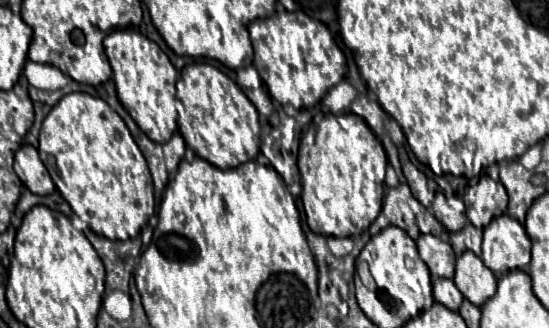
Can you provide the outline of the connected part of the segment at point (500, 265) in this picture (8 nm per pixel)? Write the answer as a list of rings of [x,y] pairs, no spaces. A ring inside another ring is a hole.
[[[507,214],[493,218],[483,230],[481,260],[493,274],[525,268],[531,260],[531,240],[525,228]]]

